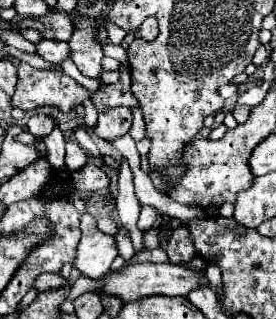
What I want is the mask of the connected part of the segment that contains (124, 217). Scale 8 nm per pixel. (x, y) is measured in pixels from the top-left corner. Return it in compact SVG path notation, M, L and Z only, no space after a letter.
M122 158L119 171L117 171L117 215L119 215L119 227L127 231L131 237L135 251L143 251L143 233L137 229L139 219L139 203L133 193L133 173L125 158Z

